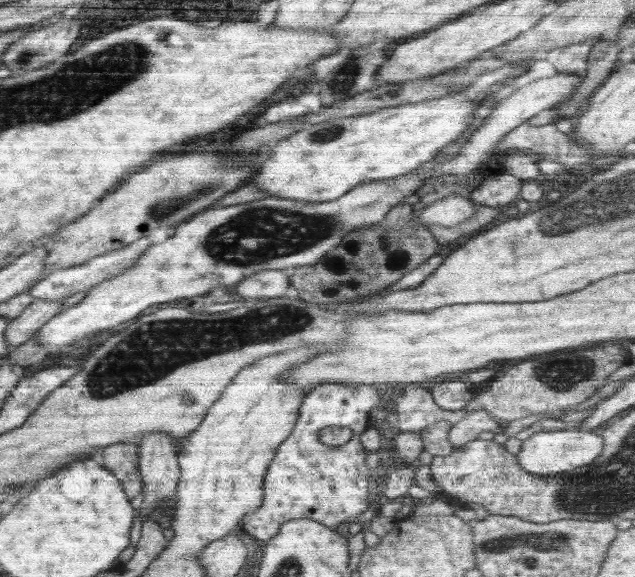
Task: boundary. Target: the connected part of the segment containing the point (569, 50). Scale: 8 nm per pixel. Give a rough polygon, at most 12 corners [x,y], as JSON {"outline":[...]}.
{"outline":[[577,43],[553,49],[547,60],[557,72],[583,80],[591,47]]}

